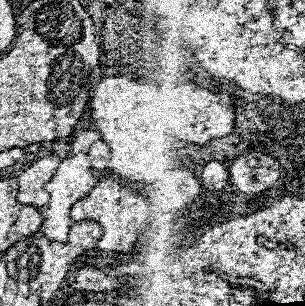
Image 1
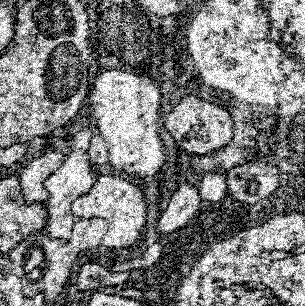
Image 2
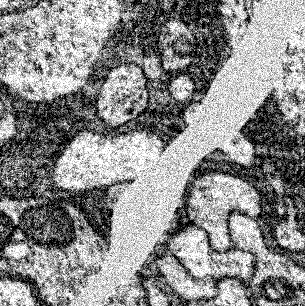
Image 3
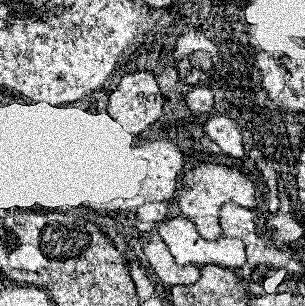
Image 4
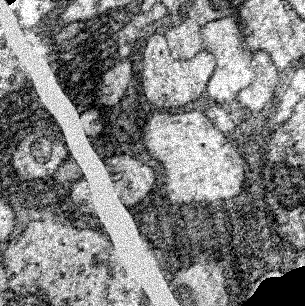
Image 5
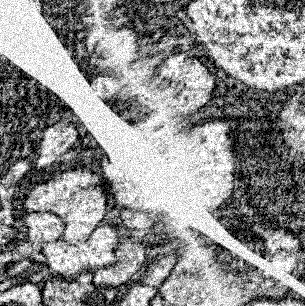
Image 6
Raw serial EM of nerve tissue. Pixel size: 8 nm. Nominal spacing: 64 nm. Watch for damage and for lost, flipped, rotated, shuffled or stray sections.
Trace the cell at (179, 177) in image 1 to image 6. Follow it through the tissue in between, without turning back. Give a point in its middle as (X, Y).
(55, 139)

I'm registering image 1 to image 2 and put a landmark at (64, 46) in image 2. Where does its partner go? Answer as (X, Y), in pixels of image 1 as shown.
(66, 53)

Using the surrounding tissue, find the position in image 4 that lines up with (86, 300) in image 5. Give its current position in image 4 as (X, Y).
(47, 45)

